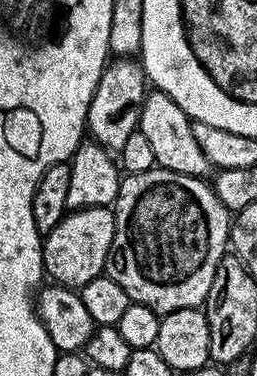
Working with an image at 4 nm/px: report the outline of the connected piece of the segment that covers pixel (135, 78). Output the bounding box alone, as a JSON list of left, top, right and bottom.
[87,56,147,152]

